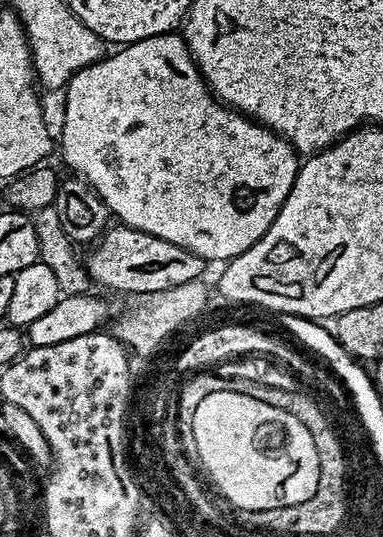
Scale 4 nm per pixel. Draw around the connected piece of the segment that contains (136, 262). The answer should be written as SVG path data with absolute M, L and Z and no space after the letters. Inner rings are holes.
M116 225L109 228L95 247L86 259L91 280L116 291L126 291L128 295L165 291L186 285L186 281L194 281L205 274L206 261L202 257L132 227Z

